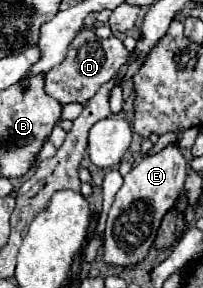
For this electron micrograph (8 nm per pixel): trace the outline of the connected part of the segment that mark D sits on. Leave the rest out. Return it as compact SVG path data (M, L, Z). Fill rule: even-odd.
M83 28L75 36L75 40L69 44L65 62L61 62L59 66L55 66L51 72L45 74L45 92L61 104L69 104L69 102L85 104L87 100L91 100L95 96L95 92L105 82L115 78L119 68L127 62L127 56L129 56L129 50L123 46L123 42L119 38L111 36L107 40L101 40L101 38L97 38L97 34L93 30Z

